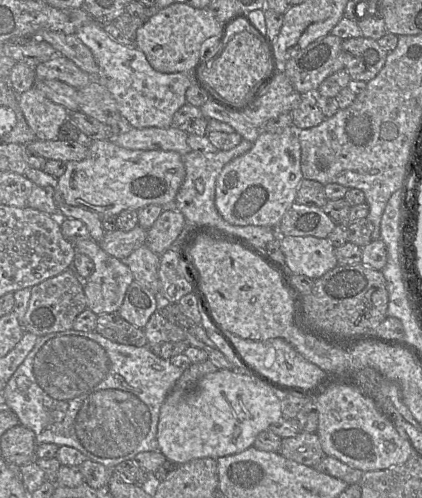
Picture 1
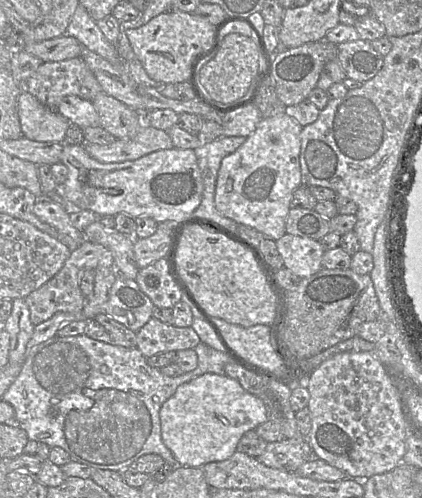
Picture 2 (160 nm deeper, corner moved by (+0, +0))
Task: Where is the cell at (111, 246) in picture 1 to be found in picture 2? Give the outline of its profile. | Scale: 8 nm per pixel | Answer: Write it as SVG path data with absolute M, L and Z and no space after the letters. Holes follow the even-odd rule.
M85 240L78 248L71 252L63 267L53 278L25 298L30 309L32 324L36 326L59 312L81 312L85 305L85 296L79 287L81 275L86 269L96 268L114 268L113 255L106 247Z

